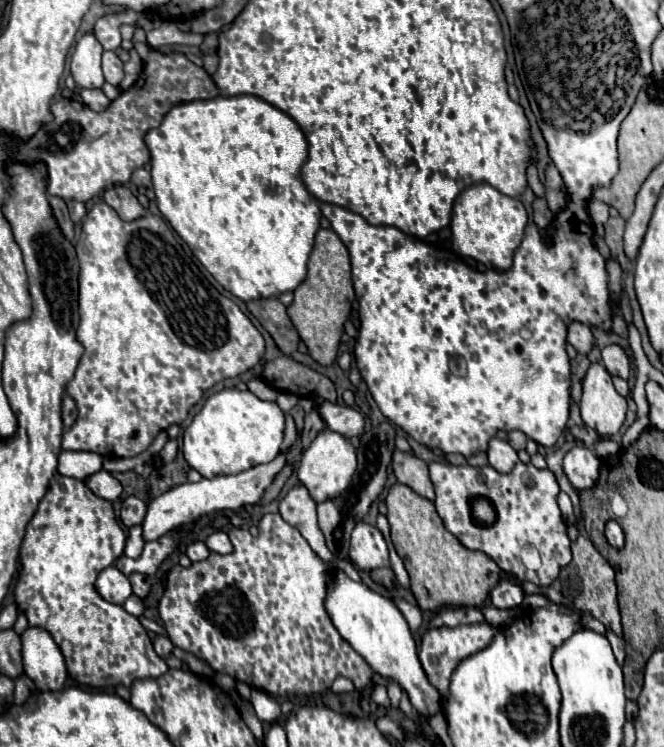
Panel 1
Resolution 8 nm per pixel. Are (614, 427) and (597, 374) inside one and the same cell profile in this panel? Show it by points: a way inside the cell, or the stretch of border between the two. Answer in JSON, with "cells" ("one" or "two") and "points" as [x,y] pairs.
{"cells":"one","points":[[607,401]]}

